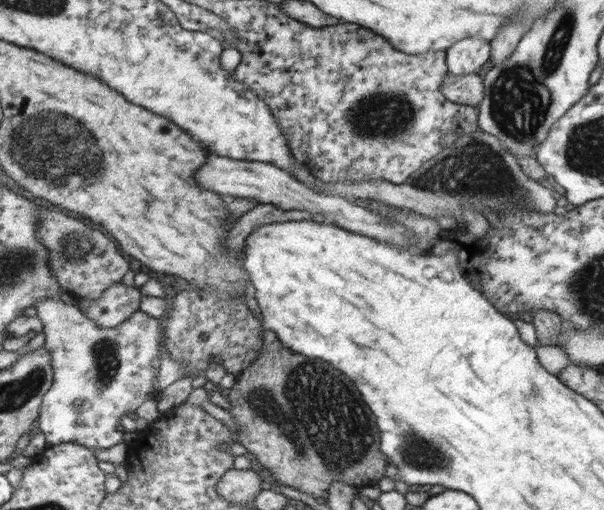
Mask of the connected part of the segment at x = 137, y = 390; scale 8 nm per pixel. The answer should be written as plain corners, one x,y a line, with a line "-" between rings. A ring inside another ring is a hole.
51,296
36,301
36,316
43,324
45,343
43,346
51,356
53,384
43,396
36,430
45,436
48,446
74,443
85,446
93,453
96,449
110,449
123,442
121,433
116,429
122,416
135,417
135,410
147,398
160,398
162,391
156,390
156,375
159,367
152,367
152,360
164,352
163,330
160,320
136,311
118,326
102,328
90,320
77,305
64,302
60,296

